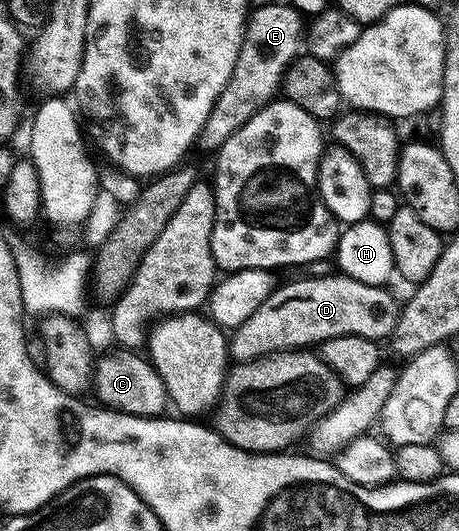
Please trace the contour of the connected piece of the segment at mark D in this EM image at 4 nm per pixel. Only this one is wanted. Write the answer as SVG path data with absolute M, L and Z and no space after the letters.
M336 275L337 277L301 277L298 281L289 281L286 285L278 284L273 292L263 303L259 305L258 309L253 315L247 317L240 323L238 327L228 334L227 340L229 343L229 355L234 362L238 361L254 361L256 357L266 357L272 353L282 353L288 349L305 349L306 347L320 346L321 342L327 339L335 339L336 337L362 337L363 339L371 339L375 342L380 342L381 337L388 338L393 332L393 328L397 326L399 320L399 301L396 301L391 294L388 293L388 288L385 285L371 286L367 283L360 282L357 279L346 277L344 275Z

